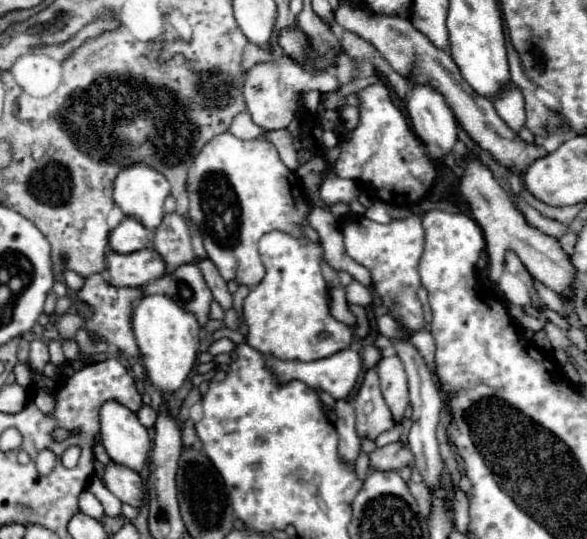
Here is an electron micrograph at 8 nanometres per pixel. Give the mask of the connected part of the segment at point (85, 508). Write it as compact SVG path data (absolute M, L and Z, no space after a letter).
M84 490L84 492L80 494L80 498L78 498L78 506L80 506L80 512L84 512L84 514L96 518L96 520L100 520L100 518L104 516L102 504L100 504L100 502L96 500L96 496L90 494L88 490Z

